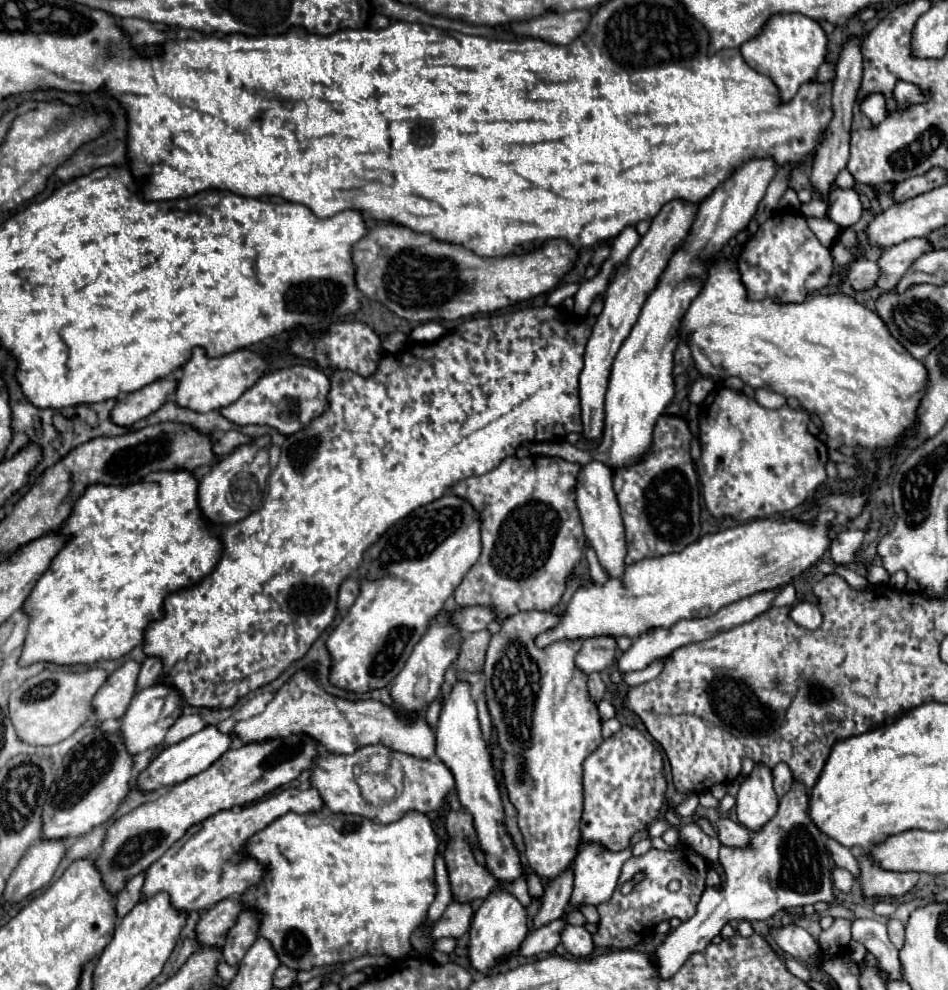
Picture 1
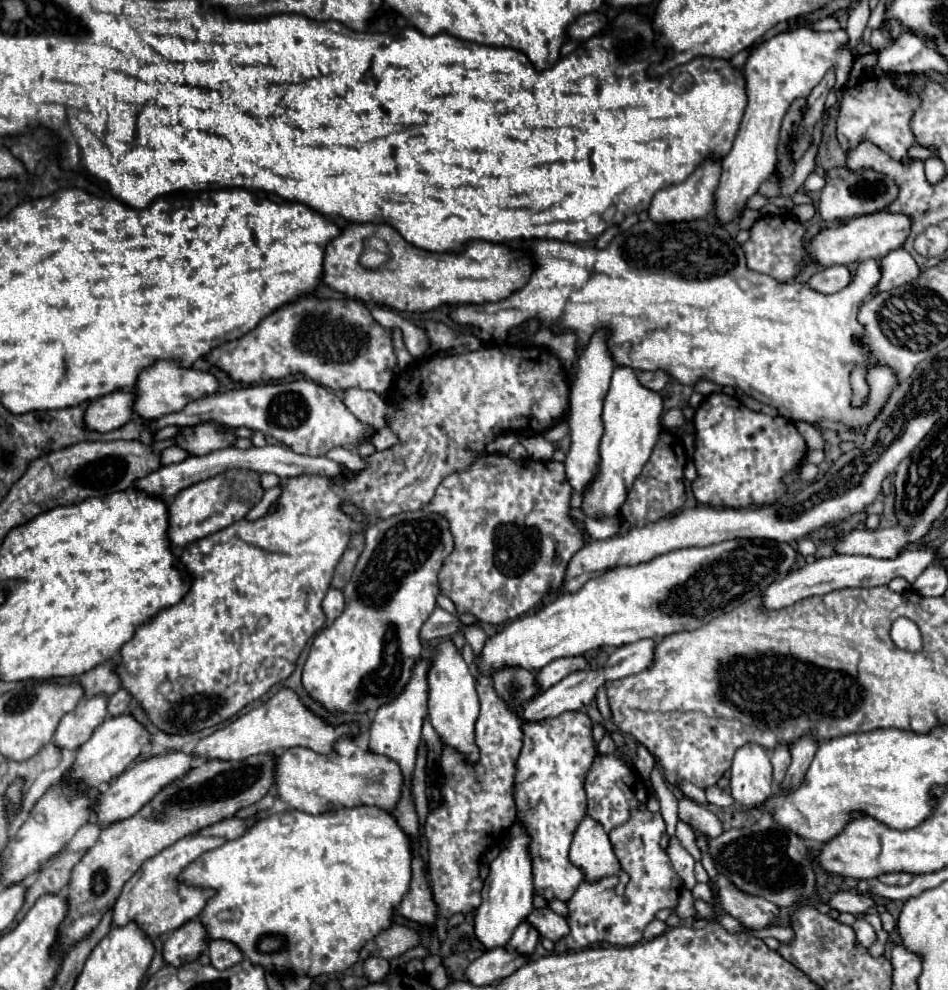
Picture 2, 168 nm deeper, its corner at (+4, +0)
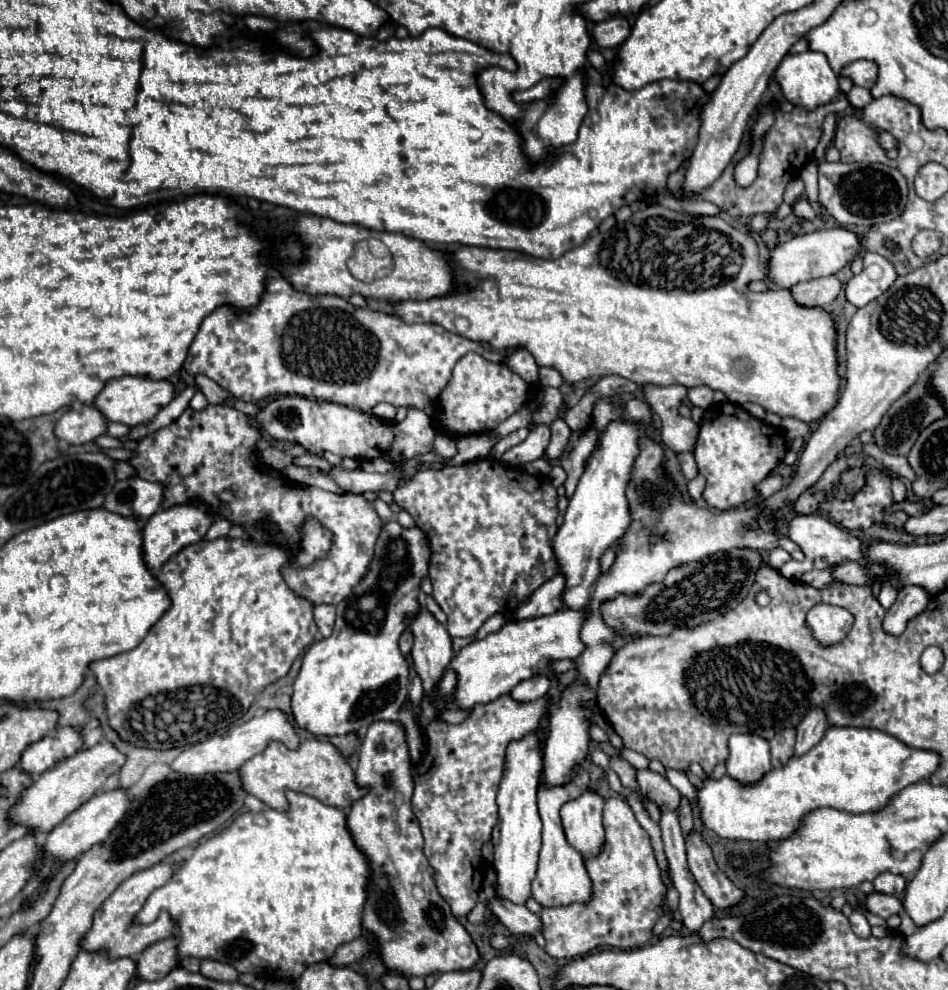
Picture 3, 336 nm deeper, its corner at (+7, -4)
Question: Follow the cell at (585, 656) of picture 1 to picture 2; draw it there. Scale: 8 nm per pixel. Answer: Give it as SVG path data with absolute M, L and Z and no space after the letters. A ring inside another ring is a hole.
M579 655L579 657L561 657L557 661L551 661L549 665L545 665L539 673L537 673L537 683L541 689L549 689L551 685L559 683L563 677L567 677L569 673L587 669L589 661L587 657Z

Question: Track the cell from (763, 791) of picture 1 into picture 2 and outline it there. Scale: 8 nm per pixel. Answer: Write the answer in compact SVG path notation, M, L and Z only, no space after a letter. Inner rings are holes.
M759 745L737 749L731 767L731 795L743 811L759 809L773 793L769 755Z

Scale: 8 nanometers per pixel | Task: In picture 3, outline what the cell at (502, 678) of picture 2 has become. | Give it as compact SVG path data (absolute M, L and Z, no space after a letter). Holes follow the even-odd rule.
M582 767L574 771L574 781L570 781L570 785L558 789L548 789L544 785L544 779L540 779L538 811L544 827L542 827L542 851L538 861L538 873L536 879L532 881L532 897L542 907L564 907L572 903L588 903L592 899L592 881L584 867L584 857L566 841L562 821L560 821L560 807L566 801L580 797L586 789L588 789L588 773Z

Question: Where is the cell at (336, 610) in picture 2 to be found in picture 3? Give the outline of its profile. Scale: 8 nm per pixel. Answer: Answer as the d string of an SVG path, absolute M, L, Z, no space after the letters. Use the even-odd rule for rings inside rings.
M334 605L314 607L314 621L316 621L318 631L322 633L322 637L330 637L332 627L334 627L334 617L336 617L336 607Z

